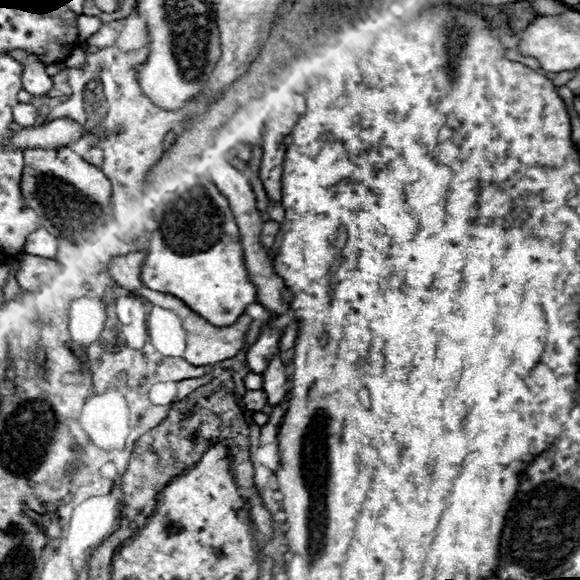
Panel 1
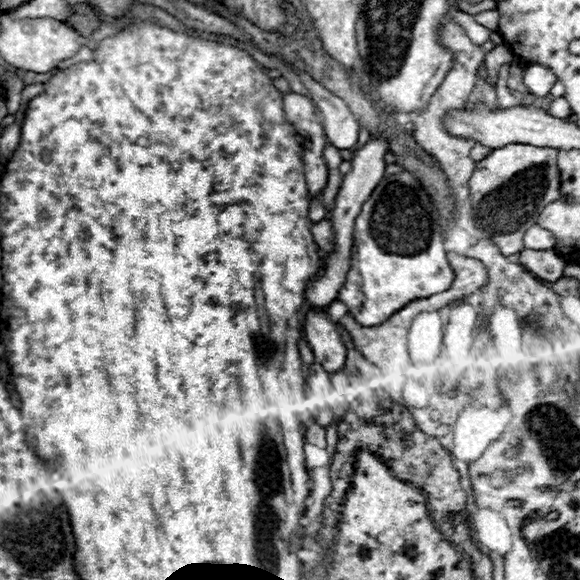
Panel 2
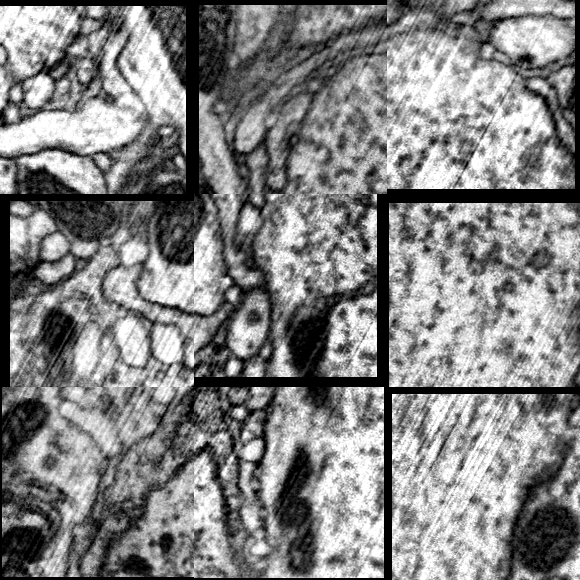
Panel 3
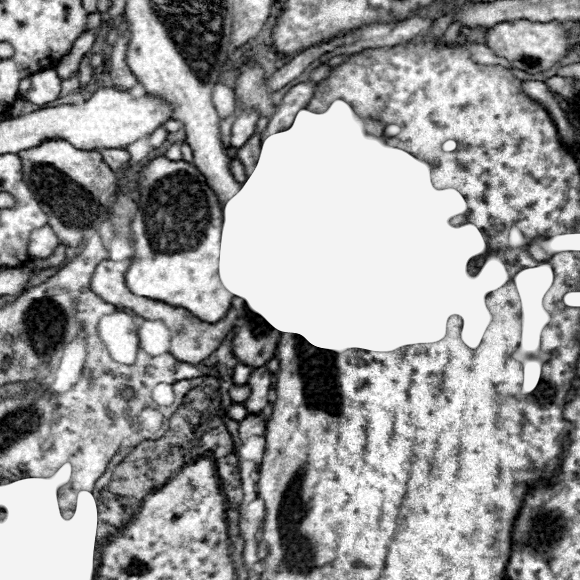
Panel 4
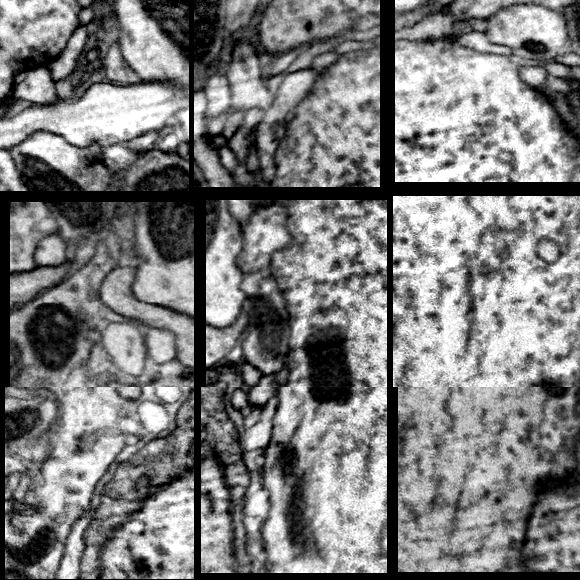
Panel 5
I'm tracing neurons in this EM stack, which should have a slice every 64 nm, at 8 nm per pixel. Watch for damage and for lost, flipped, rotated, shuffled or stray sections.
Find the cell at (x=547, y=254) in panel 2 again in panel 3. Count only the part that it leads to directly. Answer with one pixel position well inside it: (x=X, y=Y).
(x=50, y=273)

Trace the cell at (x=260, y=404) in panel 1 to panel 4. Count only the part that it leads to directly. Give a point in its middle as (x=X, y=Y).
(x=239, y=394)

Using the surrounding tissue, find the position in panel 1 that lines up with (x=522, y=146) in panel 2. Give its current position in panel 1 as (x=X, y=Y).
(x=56, y=151)

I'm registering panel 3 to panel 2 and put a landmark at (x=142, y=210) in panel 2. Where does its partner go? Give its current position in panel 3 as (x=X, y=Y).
(x=444, y=220)

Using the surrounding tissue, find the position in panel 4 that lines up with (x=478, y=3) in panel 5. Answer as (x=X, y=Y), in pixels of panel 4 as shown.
(x=470, y=15)

